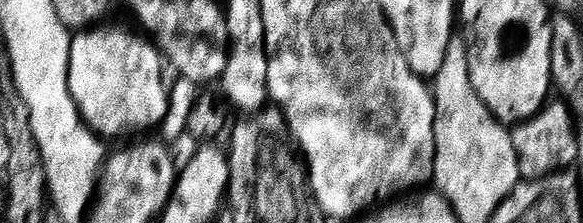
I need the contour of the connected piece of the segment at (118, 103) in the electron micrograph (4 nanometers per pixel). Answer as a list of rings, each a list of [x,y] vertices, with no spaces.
[[[103,28],[76,32],[71,42],[69,91],[84,126],[103,139],[139,133],[142,129],[158,130],[173,104],[172,98],[167,98],[160,50],[127,29]]]

